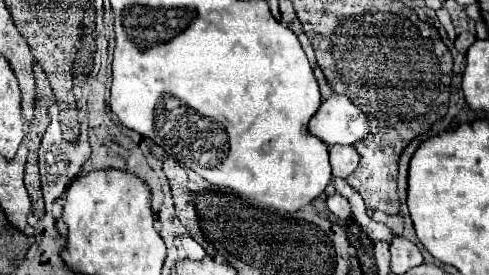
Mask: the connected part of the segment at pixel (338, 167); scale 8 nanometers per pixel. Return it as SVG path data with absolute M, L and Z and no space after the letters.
M333 145L329 147L329 153L331 153L333 177L345 179L359 165L359 153L355 151L353 145Z

